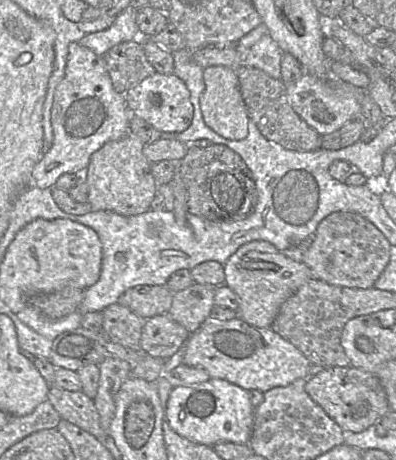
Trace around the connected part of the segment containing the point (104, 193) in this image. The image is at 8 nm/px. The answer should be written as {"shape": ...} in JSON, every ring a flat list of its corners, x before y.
{"shape":[[128,133,120,139,105,143,91,156,84,172,84,181,89,188,88,202,92,211,107,210,134,216,152,208,159,185,152,174,152,163,143,152,144,146,142,140]]}

